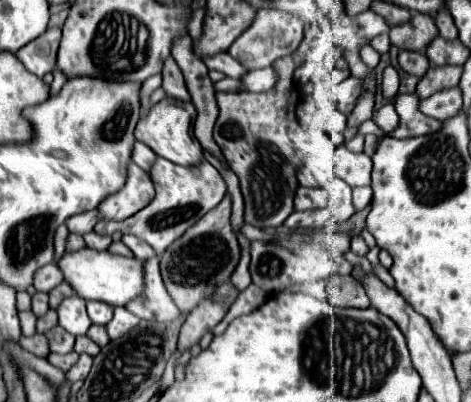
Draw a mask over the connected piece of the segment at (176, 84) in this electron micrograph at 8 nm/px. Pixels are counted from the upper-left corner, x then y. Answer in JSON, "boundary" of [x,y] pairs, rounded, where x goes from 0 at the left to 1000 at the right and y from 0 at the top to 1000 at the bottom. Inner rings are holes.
{"boundary":[[[365,139],[357,149],[348,149],[344,219],[352,224],[357,239],[365,239],[374,249],[403,251],[406,246],[391,189],[386,189],[386,174],[378,169],[378,159],[374,159],[374,149]]]}

